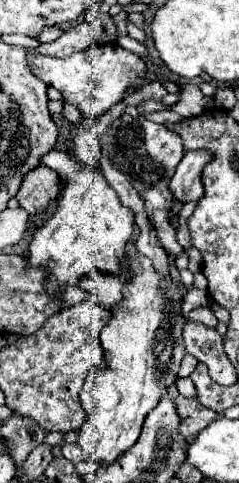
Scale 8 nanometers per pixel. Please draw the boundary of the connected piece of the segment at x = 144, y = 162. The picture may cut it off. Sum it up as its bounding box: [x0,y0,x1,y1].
[101,114,185,258]

